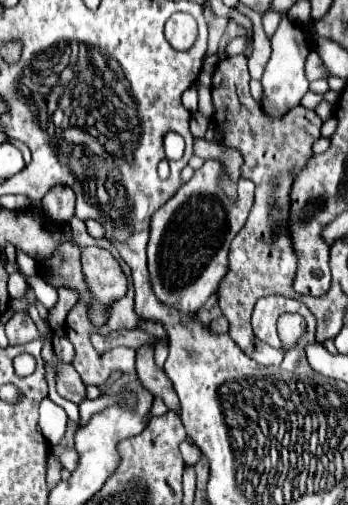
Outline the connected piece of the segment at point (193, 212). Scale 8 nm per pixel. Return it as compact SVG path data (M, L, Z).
M205 161L175 197L171 197L151 217L151 239L147 245L149 271L155 295L181 311L195 313L213 293L217 293L223 275L227 275L229 243L239 233L253 205L253 183L239 179L237 199L229 199L217 185L221 163Z

